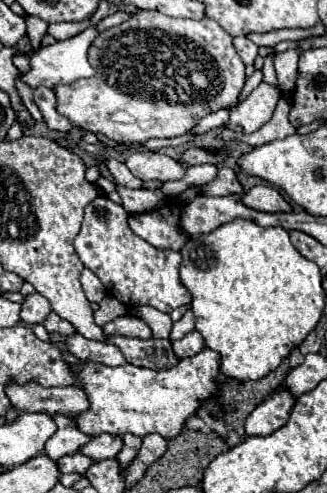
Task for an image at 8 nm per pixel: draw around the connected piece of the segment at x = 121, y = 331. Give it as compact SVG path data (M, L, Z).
M121 316L121 318L115 318L111 322L107 322L103 326L103 334L105 336L127 336L127 338L141 338L141 340L147 340L151 338L151 332L149 332L149 326L137 318L137 316Z

